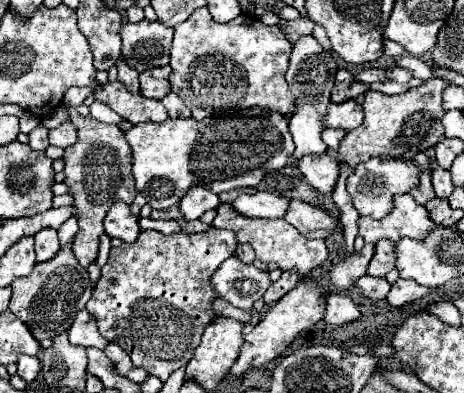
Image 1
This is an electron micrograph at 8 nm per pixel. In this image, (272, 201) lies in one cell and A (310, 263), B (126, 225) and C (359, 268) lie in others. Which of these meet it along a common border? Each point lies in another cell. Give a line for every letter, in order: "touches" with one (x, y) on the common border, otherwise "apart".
A: touches (252, 217)
B: apart
C: apart

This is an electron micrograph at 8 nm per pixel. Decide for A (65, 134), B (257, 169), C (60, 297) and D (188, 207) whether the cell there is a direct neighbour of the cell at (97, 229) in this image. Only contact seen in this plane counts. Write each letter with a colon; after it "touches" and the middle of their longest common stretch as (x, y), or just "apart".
A: touches (76, 133)
B: touches (132, 162)
C: touches (77, 259)
D: apart

